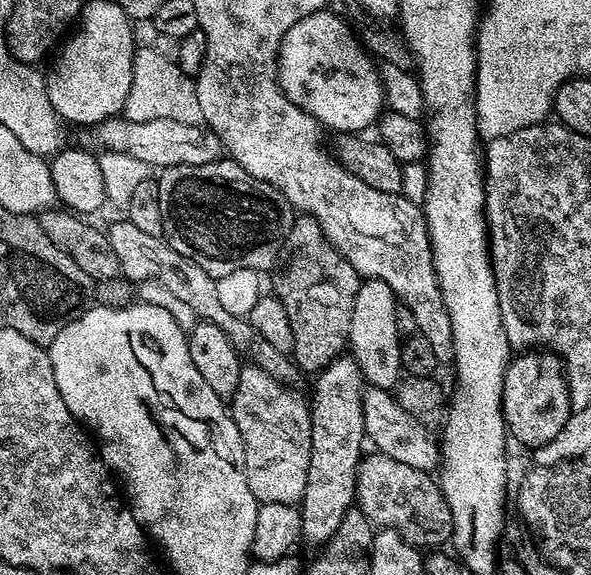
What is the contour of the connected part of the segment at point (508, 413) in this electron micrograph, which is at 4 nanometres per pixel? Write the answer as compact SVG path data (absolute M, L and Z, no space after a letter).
M544 349L514 354L505 374L501 411L505 414L508 434L512 438L514 435L528 449L555 441L573 411L569 400L569 380L565 377L565 364L561 358Z

